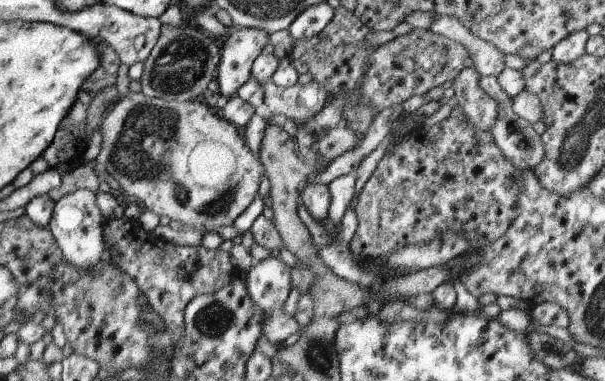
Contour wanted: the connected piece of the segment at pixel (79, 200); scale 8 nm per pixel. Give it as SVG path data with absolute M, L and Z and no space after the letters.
M87 189L75 190L54 202L49 218L49 229L64 260L72 267L89 272L105 255L102 239L102 221L104 220L95 204L94 193Z

